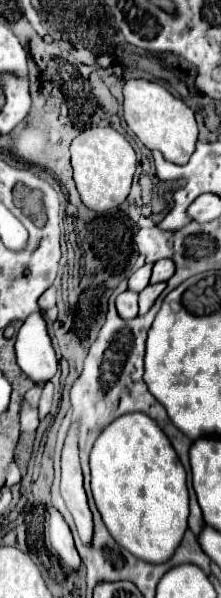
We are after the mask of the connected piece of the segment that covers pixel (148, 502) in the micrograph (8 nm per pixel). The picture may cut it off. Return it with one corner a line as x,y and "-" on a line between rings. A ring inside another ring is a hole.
145,413
121,415
101,431
89,465
93,499
111,537
141,561
167,561
181,543
189,517
185,469
167,435

